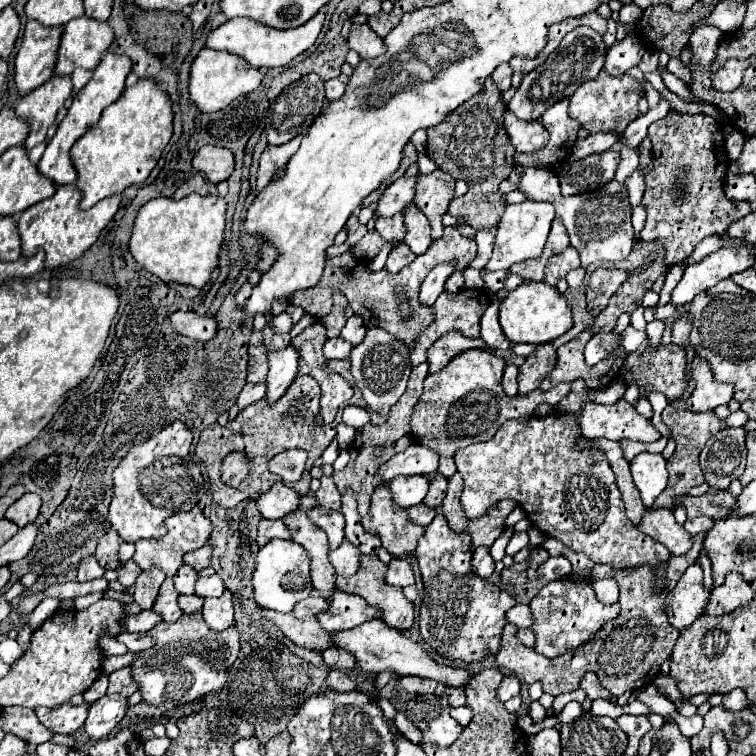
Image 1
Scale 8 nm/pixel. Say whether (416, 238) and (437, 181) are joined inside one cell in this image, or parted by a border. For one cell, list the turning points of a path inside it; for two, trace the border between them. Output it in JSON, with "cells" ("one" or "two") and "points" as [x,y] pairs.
{"cells":"two","points":[[413,203],[426,215],[426,218],[428,219],[428,222],[431,226],[431,237],[433,241]]}

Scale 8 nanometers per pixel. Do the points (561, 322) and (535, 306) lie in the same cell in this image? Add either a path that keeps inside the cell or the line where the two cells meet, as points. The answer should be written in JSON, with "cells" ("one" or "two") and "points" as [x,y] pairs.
{"cells":"one","points":[[546,314]]}

